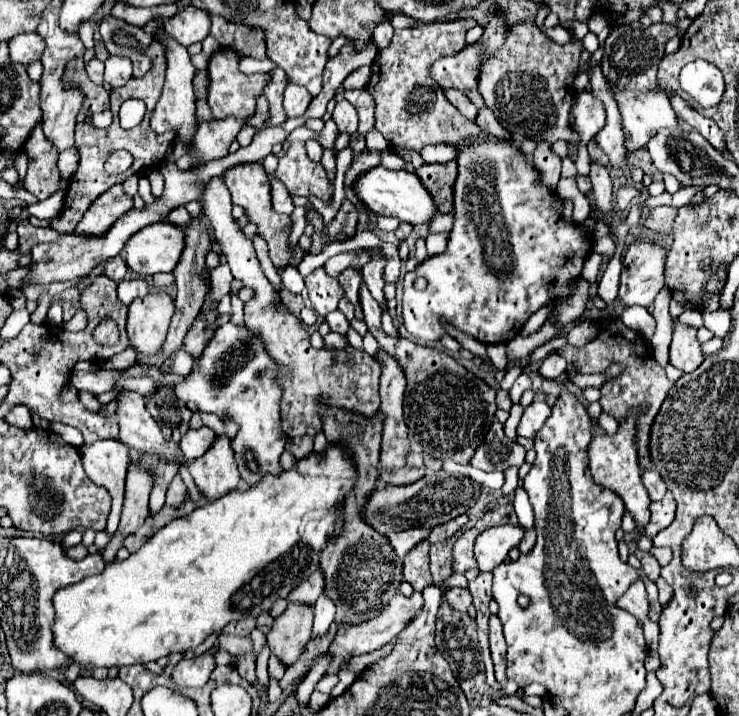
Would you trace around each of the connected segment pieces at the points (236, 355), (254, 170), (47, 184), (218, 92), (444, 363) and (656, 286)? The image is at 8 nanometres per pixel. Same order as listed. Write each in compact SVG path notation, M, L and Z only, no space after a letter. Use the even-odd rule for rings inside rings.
M223 324L193 372L175 386L175 392L179 400L195 402L201 412L213 412L241 426L233 438L233 450L245 484L253 486L261 482L265 474L281 474L279 456L285 450L287 436L281 430L279 418L279 398L283 392L277 380L277 364L267 356L263 346L259 346L259 338L245 326Z
M259 164L235 166L235 170L227 170L227 174L223 174L223 178L225 178L225 186L231 192L233 204L239 204L245 210L247 220L257 226L257 234L269 244L269 256L271 256L273 264L283 262L281 252L285 248L285 236L291 232L291 218L285 216L285 214L277 214L273 210L273 206L271 206L271 184L269 184L265 170Z
M41 124L33 130L31 138L27 140L25 154L29 156L29 170L23 184L37 200L47 200L59 188L59 152L53 146L47 146L47 142L43 142Z
M219 48L217 52L213 52L207 72L209 72L209 88L207 88L207 102L209 108L213 112L215 118L239 118L239 120L249 120L255 114L255 102L257 98L263 94L263 88L267 84L267 80L271 78L269 74L243 74L239 70L239 62L241 62L243 54L239 50L233 48Z
M365 284L361 286L359 298L369 332L375 336L381 348L399 362L405 372L407 388L403 414L407 428L411 428L413 432L413 438L421 444L425 454L431 454L441 460L467 464L471 460L471 454L475 452L475 446L479 446L483 434L487 434L495 418L495 390L489 388L485 382L477 380L471 372L467 372L445 352L419 346L407 338L385 334L381 328L381 306L373 300Z
M635 242L623 258L619 302L649 308L665 286L665 250L651 242Z

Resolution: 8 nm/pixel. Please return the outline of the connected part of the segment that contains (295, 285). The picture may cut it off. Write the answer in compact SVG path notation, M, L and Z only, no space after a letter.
M285 266L285 268L281 268L279 274L281 274L281 280L283 280L283 284L285 284L285 288L287 288L289 292L299 294L299 292L305 288L303 278L301 278L301 274L297 272L297 268L293 268L293 266Z

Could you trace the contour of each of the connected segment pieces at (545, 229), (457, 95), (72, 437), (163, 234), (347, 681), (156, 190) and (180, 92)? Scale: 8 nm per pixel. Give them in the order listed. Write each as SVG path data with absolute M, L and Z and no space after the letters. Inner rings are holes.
M487 136L487 138L483 138L483 140L473 140L473 142L463 144L463 146L459 148L455 160L457 160L457 166L459 166L459 168L457 168L457 180L455 180L455 186L453 186L453 218L455 218L453 230L449 232L449 240L447 240L445 252L427 258L423 264L419 264L417 270L405 274L405 284L403 284L403 324L405 324L407 332L409 332L417 342L439 342L439 338L445 334L443 326L439 324L439 318L443 316L443 318L447 318L457 330L461 330L461 332L473 336L475 340L479 340L479 342L483 342L483 344L505 344L505 342L509 342L511 338L515 338L515 336L519 334L519 330L523 328L523 324L529 320L529 316L535 314L539 308L547 306L553 298L561 298L561 302L563 302L563 300L567 300L567 298L573 294L577 282L581 280L581 268L583 268L583 262L587 260L587 256L589 256L589 252L591 252L593 240L589 240L589 238L591 238L589 234L583 234L583 232L581 232L579 224L567 222L567 220L563 218L563 212L561 212L561 208L563 208L563 198L561 198L557 192L553 192L553 190L549 190L549 188L545 188L545 186L541 184L541 178L539 178L539 172L537 172L533 160L529 160L529 158L519 150L519 146L517 146L513 140L497 140L497 138L491 138L491 136ZM415 278L425 278L425 280L427 280L425 290L415 290L415 288L413 288Z
M445 88L443 90L443 94L447 96L447 100L465 116L465 118L469 118L469 120L475 120L475 116L477 116L477 108L473 106L473 102L463 94L463 92L459 92L459 90L455 90L455 88Z
M51 422L51 430L53 430L55 434L59 434L67 444L73 444L73 446L77 446L77 448L83 446L83 436L79 434L77 428L67 426L67 424L63 424L63 422Z
M157 222L133 234L123 250L127 268L141 278L171 272L183 252L183 230L169 222Z
M343 670L343 672L339 674L339 684L333 688L331 696L333 696L333 698L337 698L339 694L343 694L343 692L353 684L353 680L355 680L355 674L353 674L353 672L349 672L349 670Z
M151 172L147 178L149 178L149 182L151 182L151 194L153 194L155 198L159 198L161 192L163 192L163 174L161 174L161 172Z
M159 30L155 34L157 40L161 40L165 44L167 50L167 78L165 78L165 86L163 86L163 94L153 110L151 116L151 130L161 134L167 130L177 130L179 138L183 138L187 142L187 150L193 144L195 132L197 132L197 124L195 124L195 92L193 92L193 76L195 76L195 66L189 60L189 52L185 46L179 46L179 42L169 40L167 34L163 34L163 30Z

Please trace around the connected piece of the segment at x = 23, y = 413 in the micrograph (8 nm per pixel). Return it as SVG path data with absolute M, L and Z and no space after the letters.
M13 406L9 410L9 414L5 416L5 420L17 428L33 428L33 422L31 422L31 416L29 416L29 408L27 406Z

